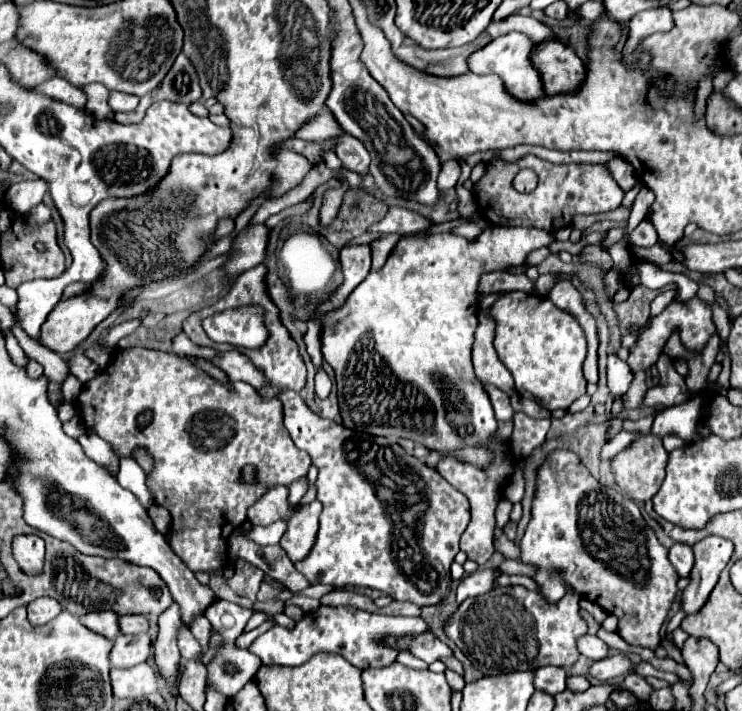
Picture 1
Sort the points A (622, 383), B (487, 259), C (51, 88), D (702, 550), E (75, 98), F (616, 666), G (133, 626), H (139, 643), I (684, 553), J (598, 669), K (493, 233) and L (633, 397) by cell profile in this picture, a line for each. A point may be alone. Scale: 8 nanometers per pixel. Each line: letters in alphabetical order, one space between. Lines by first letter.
A
B K
C E
D
F J
G
H
I
L

